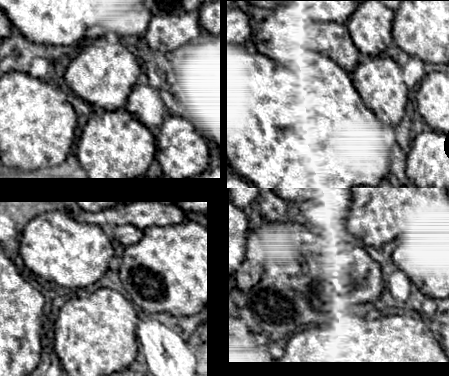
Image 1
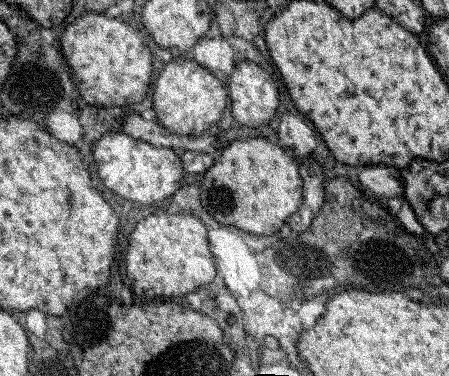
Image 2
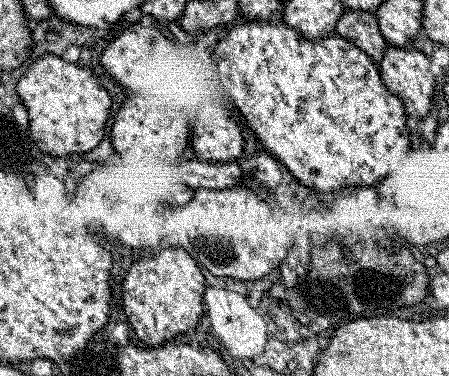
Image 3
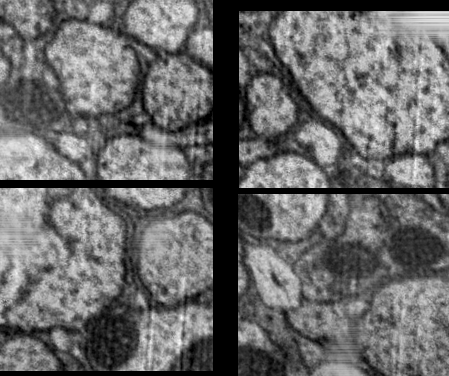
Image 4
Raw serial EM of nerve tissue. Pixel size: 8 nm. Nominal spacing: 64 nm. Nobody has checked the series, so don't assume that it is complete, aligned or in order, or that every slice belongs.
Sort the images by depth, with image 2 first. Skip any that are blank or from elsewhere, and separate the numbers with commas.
2, 4, 1, 3

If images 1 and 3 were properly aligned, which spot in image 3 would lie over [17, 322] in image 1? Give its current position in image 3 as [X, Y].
[83, 282]

